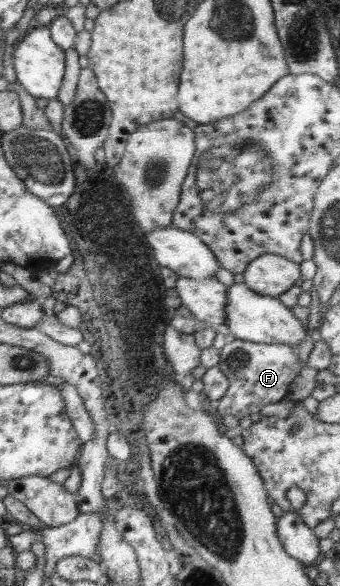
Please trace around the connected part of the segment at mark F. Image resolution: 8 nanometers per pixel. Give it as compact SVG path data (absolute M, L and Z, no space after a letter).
M234 338L221 350L217 367L228 378L229 388L226 395L216 403L219 419L232 415L241 420L269 404L281 401L304 367L299 362L298 352L287 345L266 345Z

